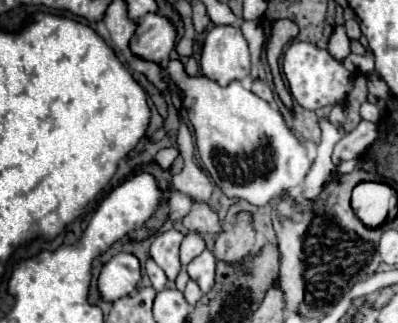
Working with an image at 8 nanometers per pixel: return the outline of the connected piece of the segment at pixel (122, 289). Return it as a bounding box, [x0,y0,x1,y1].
[98,253,140,301]

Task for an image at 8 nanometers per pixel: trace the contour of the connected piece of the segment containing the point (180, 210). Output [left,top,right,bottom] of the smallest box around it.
[168,191,192,221]

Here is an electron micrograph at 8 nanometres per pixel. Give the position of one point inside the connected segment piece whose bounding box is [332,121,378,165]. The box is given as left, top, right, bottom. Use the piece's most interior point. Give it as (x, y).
(354, 144)

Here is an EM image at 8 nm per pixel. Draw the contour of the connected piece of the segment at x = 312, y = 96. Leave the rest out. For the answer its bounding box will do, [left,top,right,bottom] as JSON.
[284,41,354,111]

